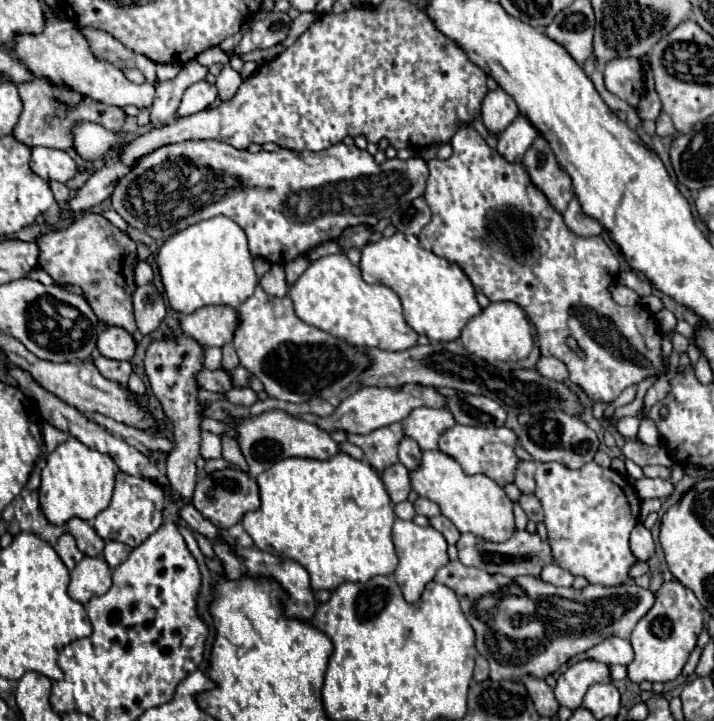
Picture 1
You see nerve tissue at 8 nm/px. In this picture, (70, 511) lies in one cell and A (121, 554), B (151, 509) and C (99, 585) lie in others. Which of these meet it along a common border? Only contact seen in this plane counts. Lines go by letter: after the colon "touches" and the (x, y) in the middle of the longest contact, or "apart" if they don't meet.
A: apart
B: touches (110, 499)
C: apart

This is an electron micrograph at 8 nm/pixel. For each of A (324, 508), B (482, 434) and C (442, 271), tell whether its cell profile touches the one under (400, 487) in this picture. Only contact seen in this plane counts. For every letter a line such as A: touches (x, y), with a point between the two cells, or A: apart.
A: touches (386, 489)
B: apart
C: apart

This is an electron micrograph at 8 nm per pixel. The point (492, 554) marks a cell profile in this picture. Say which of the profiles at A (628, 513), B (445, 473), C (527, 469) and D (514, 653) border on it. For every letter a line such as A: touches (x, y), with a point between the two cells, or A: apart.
A: touches (551, 551)
B: touches (486, 539)
C: apart
D: touches (494, 573)

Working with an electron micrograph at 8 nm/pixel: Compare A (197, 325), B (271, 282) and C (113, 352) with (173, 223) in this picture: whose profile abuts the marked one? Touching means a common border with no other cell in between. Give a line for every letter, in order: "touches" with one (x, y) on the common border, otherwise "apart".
A: apart
B: touches (278, 262)
C: apart

